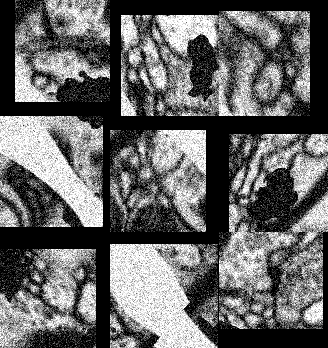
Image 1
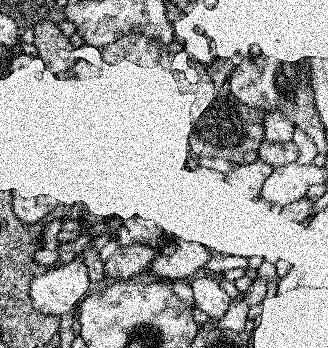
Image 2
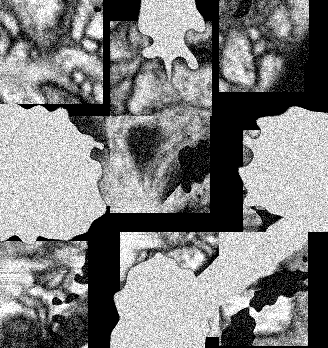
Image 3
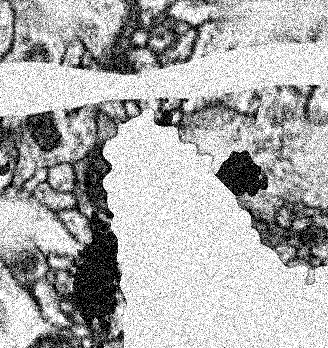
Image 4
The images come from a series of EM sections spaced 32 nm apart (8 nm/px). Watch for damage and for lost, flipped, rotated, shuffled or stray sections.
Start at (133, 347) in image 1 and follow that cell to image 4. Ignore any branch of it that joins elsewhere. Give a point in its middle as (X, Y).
(55, 200)

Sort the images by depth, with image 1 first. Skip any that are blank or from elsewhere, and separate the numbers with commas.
1, 3, 2, 4

